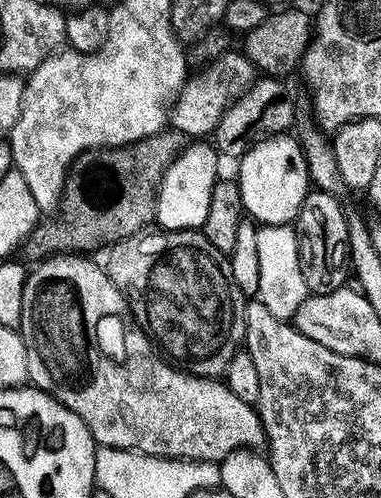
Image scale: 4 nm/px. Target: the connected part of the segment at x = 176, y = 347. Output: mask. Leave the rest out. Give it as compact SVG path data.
M141 230L137 232L135 236L125 236L117 239L115 243L113 243L116 244L112 248L112 264L117 268L117 272L114 272L116 285L123 291L124 299L127 300L129 309L134 313L135 323L148 333L149 337L158 345L159 351L163 353L169 361L175 362L183 371L191 372L194 376L206 376L209 378L223 377L225 373L227 373L234 354L241 351L244 343L245 289L238 282L234 282L234 273L231 270L229 257L222 250L218 250L218 246L210 246L210 242L204 237L203 231L152 231L153 230Z

